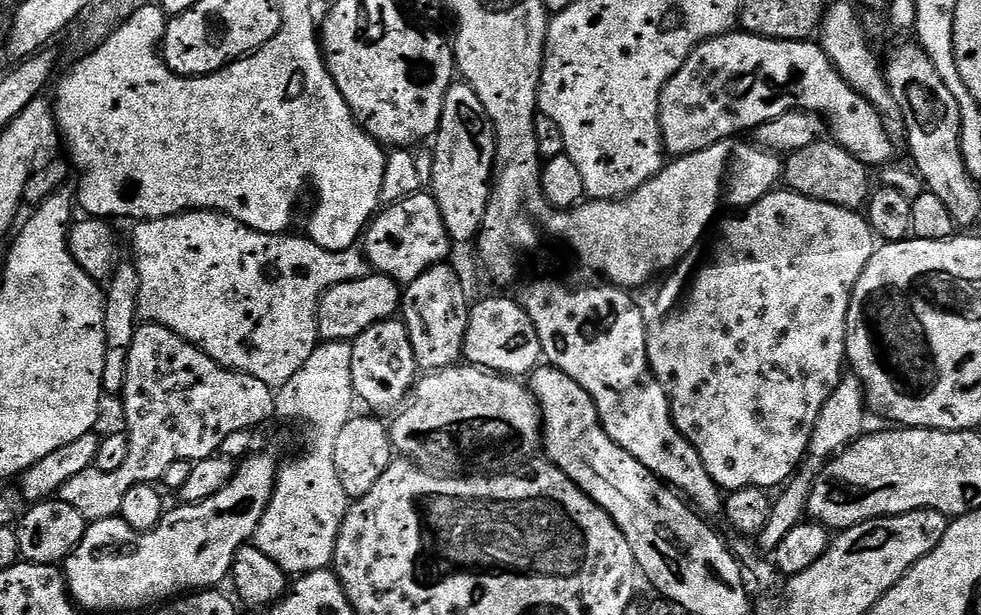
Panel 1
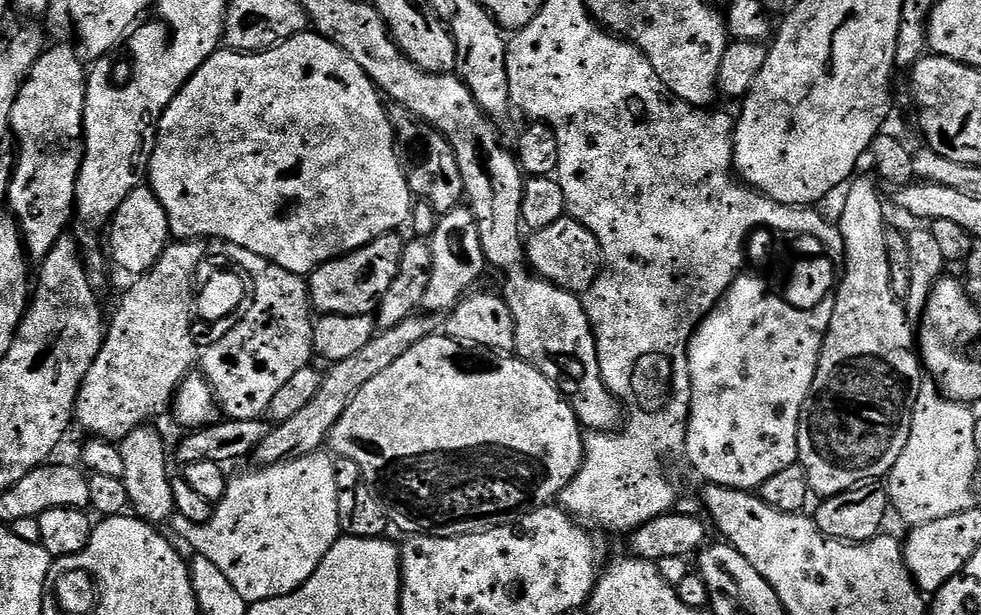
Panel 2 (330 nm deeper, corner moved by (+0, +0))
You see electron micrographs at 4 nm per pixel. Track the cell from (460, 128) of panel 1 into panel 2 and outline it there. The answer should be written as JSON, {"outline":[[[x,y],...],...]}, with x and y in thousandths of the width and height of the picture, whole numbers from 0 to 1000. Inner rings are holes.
{"outline":[[[470,335],[452,346],[444,359],[444,372],[438,385],[438,402],[440,439],[436,444],[436,470],[428,501],[436,511],[450,511],[453,506],[456,509],[486,467],[485,454],[495,437],[489,361],[480,337]]]}

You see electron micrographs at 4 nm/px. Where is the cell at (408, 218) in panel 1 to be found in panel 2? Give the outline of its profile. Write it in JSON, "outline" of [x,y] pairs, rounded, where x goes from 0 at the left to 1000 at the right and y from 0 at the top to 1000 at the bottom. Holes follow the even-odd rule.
{"outline":[[[394,377],[353,416],[324,433],[313,450],[314,485],[319,502],[326,514],[379,514],[406,446],[413,395],[413,385],[408,385],[404,377]]]}

